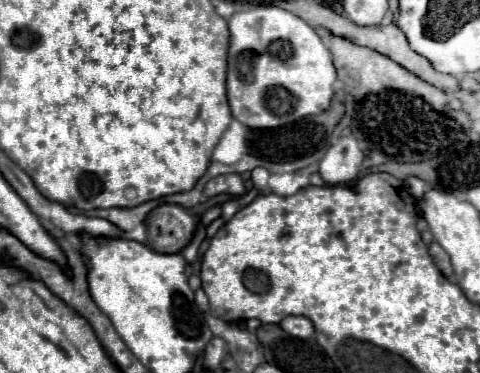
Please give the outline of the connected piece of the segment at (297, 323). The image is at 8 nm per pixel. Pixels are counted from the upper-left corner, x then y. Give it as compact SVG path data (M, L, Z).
M287 316L279 322L281 330L285 330L287 334L291 334L293 338L309 338L313 336L313 324L309 320L305 320L303 316Z

